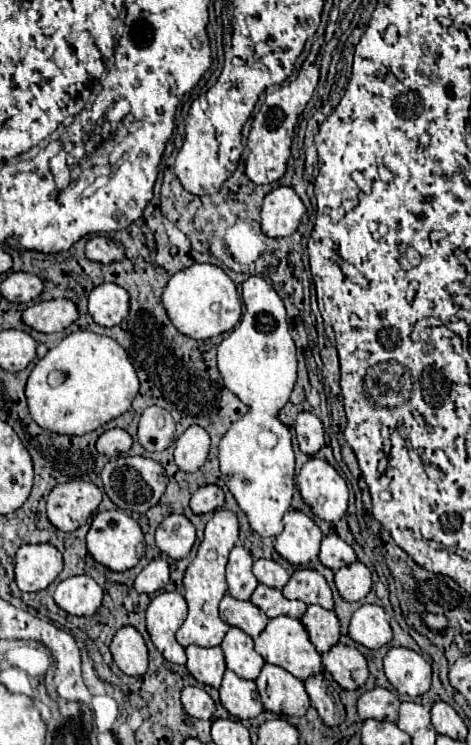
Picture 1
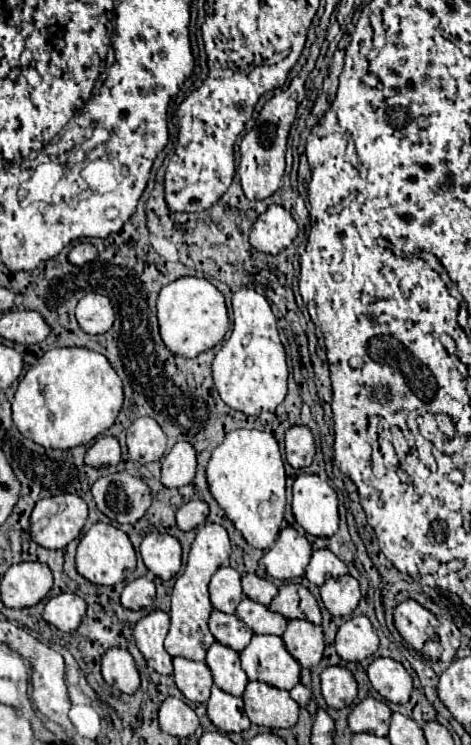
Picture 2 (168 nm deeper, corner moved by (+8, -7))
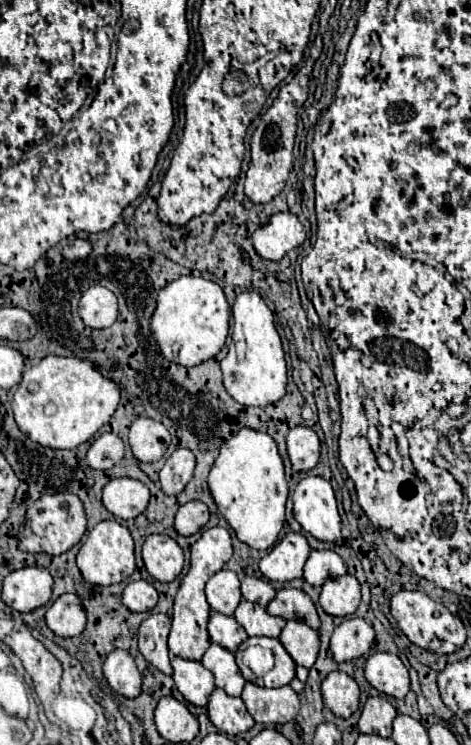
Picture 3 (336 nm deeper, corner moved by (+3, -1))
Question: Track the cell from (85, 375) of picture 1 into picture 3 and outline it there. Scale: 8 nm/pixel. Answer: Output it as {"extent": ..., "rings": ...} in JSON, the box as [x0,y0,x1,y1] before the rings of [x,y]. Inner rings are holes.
{"extent":[13,355,119,449],"rings":[[[47,355],[39,365],[23,371],[23,381],[17,385],[13,397],[13,415],[17,427],[35,443],[51,449],[75,449],[89,441],[105,423],[109,423],[119,403],[119,389],[113,381],[105,379],[91,361],[81,361],[77,357],[55,357]]]}

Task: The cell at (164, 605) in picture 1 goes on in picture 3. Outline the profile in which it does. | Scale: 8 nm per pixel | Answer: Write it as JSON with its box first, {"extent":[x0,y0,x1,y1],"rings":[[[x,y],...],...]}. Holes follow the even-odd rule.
{"extent":[139,613,173,675],"rings":[[[153,613],[147,617],[139,627],[139,651],[149,665],[159,669],[165,675],[171,675],[173,669],[169,665],[169,649],[167,649],[167,635],[169,635],[171,619],[163,613]]]}

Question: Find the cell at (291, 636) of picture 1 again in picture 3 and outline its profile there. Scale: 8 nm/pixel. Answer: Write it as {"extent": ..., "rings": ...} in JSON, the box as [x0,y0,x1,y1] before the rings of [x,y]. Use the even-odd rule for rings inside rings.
{"extent":[235,637,295,687],"rings":[[[249,637],[247,641],[243,641],[241,645],[239,645],[239,651],[235,653],[235,659],[237,659],[237,665],[239,665],[239,669],[241,669],[241,675],[247,679],[247,681],[251,681],[251,683],[255,683],[255,685],[265,685],[265,687],[283,687],[283,685],[289,685],[289,681],[295,677],[295,663],[293,663],[293,659],[289,657],[289,653],[285,651],[285,647],[277,641],[277,639],[271,639],[271,637]],[[251,645],[261,645],[261,647],[271,647],[271,651],[273,651],[273,657],[275,657],[275,667],[269,671],[269,673],[265,673],[265,675],[255,675],[243,661],[241,661],[241,657],[243,657],[243,651],[247,649],[247,647],[251,647]]]}

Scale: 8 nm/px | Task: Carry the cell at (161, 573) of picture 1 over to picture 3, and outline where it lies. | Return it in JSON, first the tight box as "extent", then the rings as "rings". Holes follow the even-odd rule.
{"extent":[123,581,157,613],"rings":[[[131,581],[123,589],[123,605],[135,613],[151,611],[157,605],[157,591],[147,581]]]}

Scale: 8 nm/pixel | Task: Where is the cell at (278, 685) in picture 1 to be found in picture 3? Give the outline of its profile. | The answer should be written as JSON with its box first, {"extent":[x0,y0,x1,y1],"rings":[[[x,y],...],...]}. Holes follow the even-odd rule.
{"extent":[241,683,299,725],"rings":[[[247,683],[241,695],[249,715],[263,725],[283,725],[299,713],[299,695],[289,687],[267,689]]]}

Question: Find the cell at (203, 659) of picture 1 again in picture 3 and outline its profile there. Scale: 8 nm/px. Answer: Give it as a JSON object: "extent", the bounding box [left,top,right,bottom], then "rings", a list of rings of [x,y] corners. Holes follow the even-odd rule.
{"extent":[171,657,215,707],"rings":[[[175,657],[171,661],[171,667],[173,667],[173,681],[179,693],[185,697],[185,701],[197,707],[205,707],[211,691],[215,689],[211,671],[207,671],[199,661],[189,661],[181,657]]]}

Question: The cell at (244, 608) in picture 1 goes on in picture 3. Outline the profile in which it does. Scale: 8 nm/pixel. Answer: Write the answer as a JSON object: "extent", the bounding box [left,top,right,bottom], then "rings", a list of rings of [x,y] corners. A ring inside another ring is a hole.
{"extent":[207,613,247,653],"rings":[[[211,613],[207,631],[209,631],[211,643],[217,643],[231,653],[235,653],[237,647],[247,639],[247,633],[243,631],[243,627],[239,627],[239,623],[233,617],[227,617],[221,613]]]}

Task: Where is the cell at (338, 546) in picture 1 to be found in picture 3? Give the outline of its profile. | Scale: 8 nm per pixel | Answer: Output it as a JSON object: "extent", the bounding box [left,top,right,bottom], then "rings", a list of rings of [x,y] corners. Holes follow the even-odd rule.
{"extent":[303,551,347,587],"rings":[[[311,551],[303,569],[303,579],[313,587],[321,587],[327,579],[341,577],[345,573],[347,567],[335,551]]]}

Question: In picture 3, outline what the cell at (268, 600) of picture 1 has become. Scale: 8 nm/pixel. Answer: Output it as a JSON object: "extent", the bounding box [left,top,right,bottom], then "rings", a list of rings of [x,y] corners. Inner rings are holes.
{"extent":[235,601,287,637],"rings":[[[241,601],[235,609],[235,621],[245,629],[249,637],[279,637],[283,625],[287,623],[281,617],[273,617],[265,611],[265,607],[249,601]]]}

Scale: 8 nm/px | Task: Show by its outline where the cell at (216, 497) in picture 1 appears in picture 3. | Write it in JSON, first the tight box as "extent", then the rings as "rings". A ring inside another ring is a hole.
{"extent":[175,501,209,537],"rings":[[[189,501],[175,515],[175,531],[183,537],[195,535],[209,521],[209,509],[201,501]]]}

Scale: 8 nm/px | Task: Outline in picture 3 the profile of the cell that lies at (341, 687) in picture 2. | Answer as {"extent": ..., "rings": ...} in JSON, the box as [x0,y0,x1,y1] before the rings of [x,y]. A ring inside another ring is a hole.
{"extent":[321,671,359,719],"rings":[[[343,671],[329,673],[321,685],[321,693],[325,705],[333,711],[335,717],[347,719],[359,707],[359,687],[353,677]]]}

